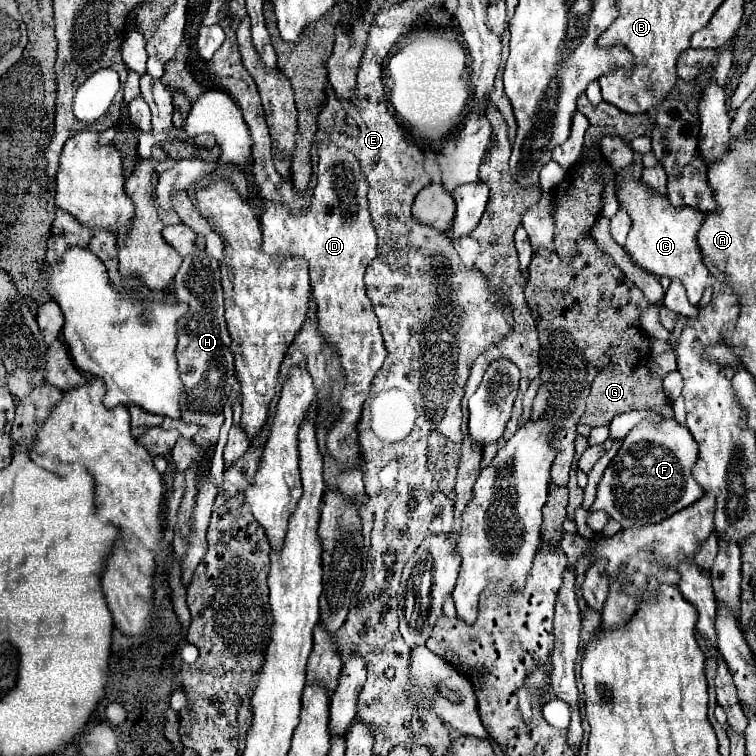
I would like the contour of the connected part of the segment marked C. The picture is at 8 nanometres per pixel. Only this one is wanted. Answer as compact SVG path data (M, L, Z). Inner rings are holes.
M634 163L616 171L614 189L616 199L622 209L632 219L632 229L628 233L624 249L630 253L636 265L654 275L666 275L670 279L680 279L688 291L688 301L698 305L702 299L702 291L708 285L716 285L716 277L704 267L702 253L698 247L698 231L704 223L704 213L696 213L692 209L676 209L668 203L666 197L650 189L640 177L634 177Z

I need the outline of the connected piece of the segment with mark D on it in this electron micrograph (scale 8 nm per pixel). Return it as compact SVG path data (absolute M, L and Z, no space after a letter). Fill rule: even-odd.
M322 141L318 145L318 183L314 187L310 205L304 211L290 211L284 203L278 201L264 201L262 205L262 217L260 217L260 227L262 227L262 235L264 235L264 243L262 249L270 255L274 253L292 253L298 257L304 257L310 265L310 277L312 277L312 293L314 299L318 303L318 327L320 333L326 337L326 341L334 343L340 351L342 357L342 365L346 369L346 387L342 391L342 399L340 399L340 407L342 407L342 415L340 419L332 425L330 433L328 433L328 451L330 455L346 465L352 467L358 463L358 445L356 445L356 423L360 419L362 413L362 405L368 399L370 393L370 385L372 379L376 375L376 371L382 367L382 361L386 359L386 349L384 349L384 341L378 329L378 319L374 315L372 309L372 301L366 295L366 287L364 287L364 271L368 267L368 263L376 257L376 243L378 237L374 233L374 227L370 223L370 211L368 211L368 179L360 169L360 161L356 159L356 155L348 149L340 149L338 145L334 145L332 141Z

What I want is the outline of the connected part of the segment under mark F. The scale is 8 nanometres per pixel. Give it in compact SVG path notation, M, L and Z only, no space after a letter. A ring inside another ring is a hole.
M662 417L660 423L642 421L622 439L616 457L604 471L596 491L596 501L590 509L606 511L622 525L622 529L660 523L704 495L692 477L696 449L698 445L690 431L676 423L674 417Z

